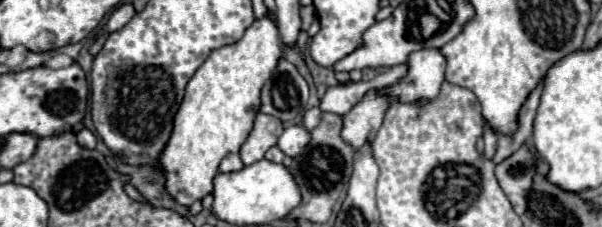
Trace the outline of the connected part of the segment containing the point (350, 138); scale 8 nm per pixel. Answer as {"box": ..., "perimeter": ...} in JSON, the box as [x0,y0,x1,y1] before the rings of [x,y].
{"box":[341,90,389,150],"perimeter":[[[377,90],[367,92],[363,100],[349,114],[343,116],[341,138],[345,140],[345,144],[349,144],[353,150],[371,144],[377,130],[381,128],[387,108],[389,108],[389,98],[377,96]]]}

